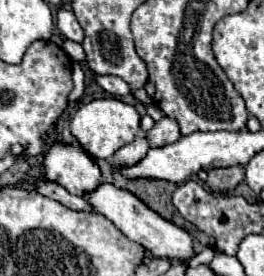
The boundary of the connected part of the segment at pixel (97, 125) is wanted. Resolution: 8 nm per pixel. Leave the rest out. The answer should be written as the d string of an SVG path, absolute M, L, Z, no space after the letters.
M101 98L93 100L77 110L77 114L71 118L71 134L79 140L81 148L93 156L93 158L111 158L121 146L135 140L139 134L139 114L133 106L123 104L117 98Z

